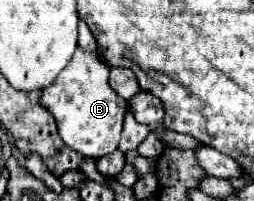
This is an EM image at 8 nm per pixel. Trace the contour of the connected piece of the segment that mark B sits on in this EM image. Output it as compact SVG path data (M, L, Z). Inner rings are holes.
M77 48L59 80L41 92L41 104L53 114L61 140L83 156L101 158L119 146L123 118L127 114L127 100L123 100L107 82L109 66L101 62L97 52Z

